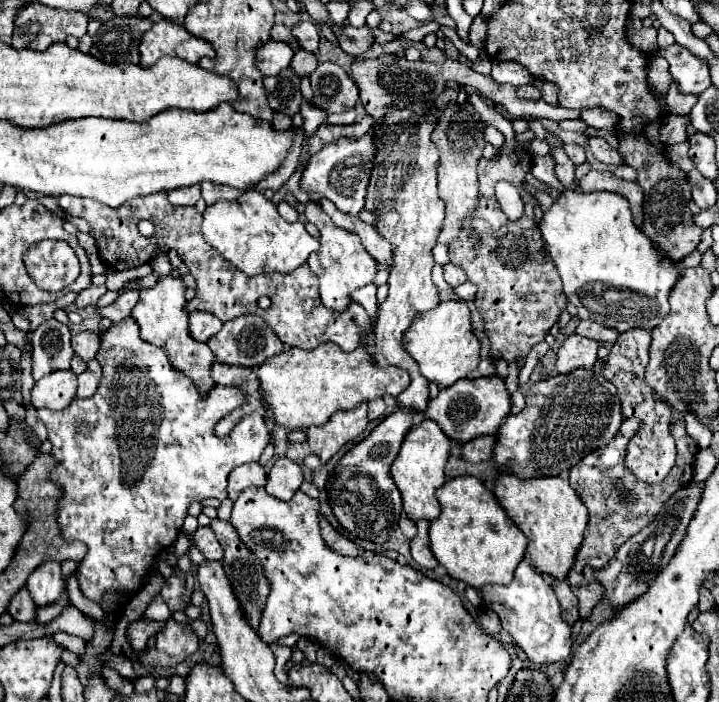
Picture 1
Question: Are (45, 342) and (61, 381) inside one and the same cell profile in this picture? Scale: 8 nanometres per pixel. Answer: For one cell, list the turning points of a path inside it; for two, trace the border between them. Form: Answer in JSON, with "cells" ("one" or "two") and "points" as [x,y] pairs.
{"cells":"two","points":[[35,381],[39,381],[41,378],[43,378],[43,376],[51,375],[52,373],[58,371],[70,369]]}

